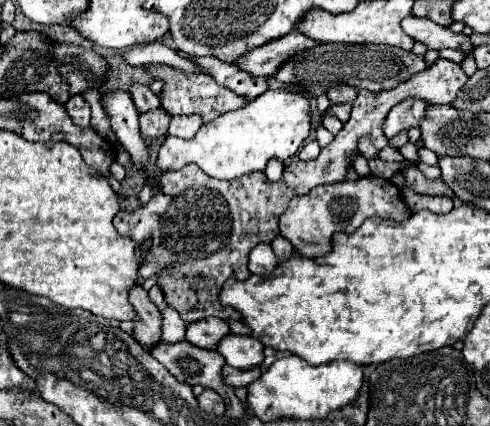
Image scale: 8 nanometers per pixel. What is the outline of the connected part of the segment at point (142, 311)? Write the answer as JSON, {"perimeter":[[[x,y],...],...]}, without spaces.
{"perimeter":[[[135,284],[133,288],[129,288],[127,298],[137,314],[137,320],[133,322],[135,340],[139,340],[139,344],[145,348],[161,342],[161,312],[151,304],[147,292],[139,284]]]}

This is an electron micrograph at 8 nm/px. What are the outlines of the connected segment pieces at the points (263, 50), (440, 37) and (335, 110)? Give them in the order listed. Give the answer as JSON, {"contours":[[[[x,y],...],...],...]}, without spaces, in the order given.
{"contours":[[[[289,32],[287,36],[269,40],[259,48],[247,50],[233,62],[233,66],[251,76],[273,76],[273,72],[277,72],[279,60],[287,60],[289,56],[303,52],[305,48],[311,48],[315,44],[315,40],[305,38],[301,32]]],[[[407,16],[401,22],[401,28],[407,36],[411,36],[415,42],[425,44],[429,50],[441,50],[441,48],[455,48],[461,52],[469,52],[473,48],[471,40],[463,34],[453,34],[445,30],[443,26],[435,24],[429,18],[417,18],[417,16]]],[[[336,104],[331,105],[325,112],[321,112],[321,116],[327,116],[327,114],[336,116],[342,123],[345,123],[350,117],[351,110],[350,104]]]]}

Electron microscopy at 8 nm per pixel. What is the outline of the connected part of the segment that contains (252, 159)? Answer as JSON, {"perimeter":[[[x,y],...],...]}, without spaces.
{"perimeter":[[[267,90],[243,108],[225,112],[203,124],[191,140],[167,136],[157,156],[157,168],[161,172],[171,172],[181,170],[189,162],[199,162],[199,166],[205,166],[207,176],[217,180],[235,180],[243,174],[265,170],[267,162],[273,158],[287,162],[309,136],[309,122],[309,102],[301,94]]]}

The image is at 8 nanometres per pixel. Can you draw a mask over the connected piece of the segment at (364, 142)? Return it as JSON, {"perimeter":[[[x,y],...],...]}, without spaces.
{"perimeter":[[[366,136],[365,138],[361,138],[359,140],[359,152],[364,156],[367,160],[377,157],[379,150],[373,146],[371,142],[371,138]]]}

